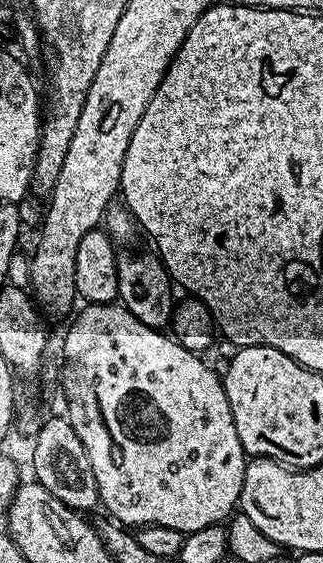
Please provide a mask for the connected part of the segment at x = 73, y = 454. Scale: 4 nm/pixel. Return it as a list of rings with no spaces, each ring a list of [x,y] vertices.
[[[69,417],[46,418],[35,438],[35,452],[30,459],[33,479],[47,488],[52,496],[60,500],[66,507],[72,507],[79,512],[96,506],[100,496],[96,484],[95,473],[84,444],[80,444],[80,436],[76,436],[76,428],[72,428]]]

